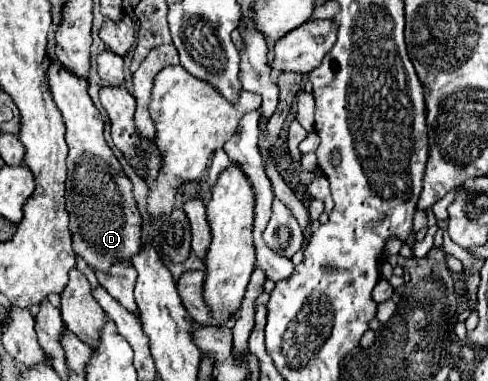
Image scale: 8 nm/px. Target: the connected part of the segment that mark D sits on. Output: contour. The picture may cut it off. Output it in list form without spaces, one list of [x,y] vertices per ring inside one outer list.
[[[52,59],[48,69],[48,83],[54,103],[58,105],[64,117],[66,143],[70,147],[66,159],[68,165],[66,211],[70,215],[72,249],[92,269],[100,271],[96,273],[100,285],[122,307],[138,315],[138,307],[132,295],[136,283],[136,269],[130,263],[116,263],[116,261],[132,261],[132,257],[140,253],[142,247],[142,215],[132,195],[132,181],[124,175],[122,165],[118,163],[118,159],[114,157],[112,149],[104,139],[104,121],[88,95],[88,81],[76,77],[68,69],[60,67],[58,61]]]

